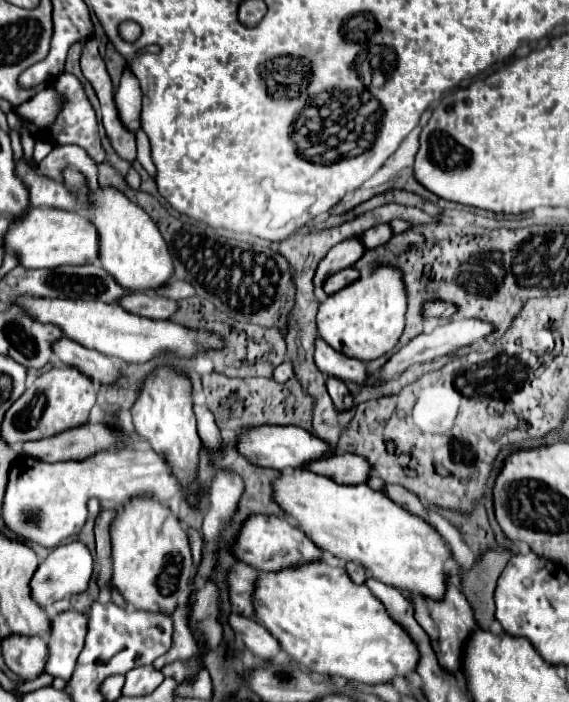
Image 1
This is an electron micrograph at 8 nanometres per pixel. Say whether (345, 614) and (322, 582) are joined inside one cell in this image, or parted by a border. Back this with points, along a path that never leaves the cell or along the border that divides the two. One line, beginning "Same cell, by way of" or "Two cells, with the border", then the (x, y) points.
Same cell, by way of (322, 601)

